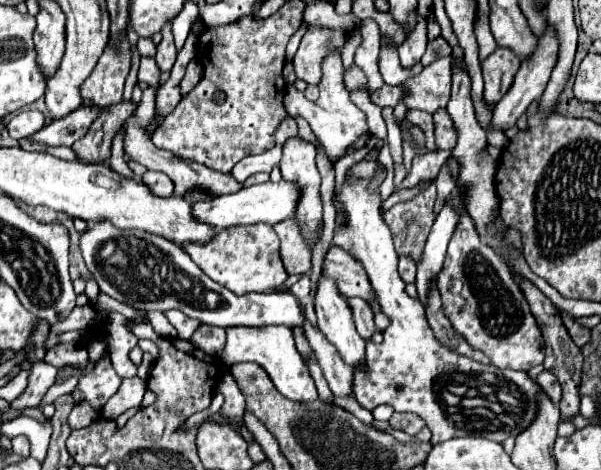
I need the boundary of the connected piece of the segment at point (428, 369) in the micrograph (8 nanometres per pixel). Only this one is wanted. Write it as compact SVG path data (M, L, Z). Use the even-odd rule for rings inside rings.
M378 157L354 163L346 171L344 183L340 187L334 187L334 195L332 195L336 211L344 213L344 221L340 225L336 225L334 243L364 265L364 269L370 277L370 283L376 291L382 313L386 313L390 317L390 327L382 333L384 341L380 345L366 343L366 357L364 357L366 369L354 371L354 381L352 381L354 397L368 411L386 403L386 405L392 405L396 411L420 415L432 431L432 441L430 441L432 445L444 443L454 437L466 437L466 435L484 437L484 439L492 439L496 443L504 443L508 437L516 437L516 435L520 435L520 431L526 431L530 427L532 419L536 417L536 407L538 407L536 395L540 393L540 387L522 371L498 369L494 365L478 363L470 357L450 351L440 341L436 341L436 337L424 317L424 305L418 299L412 299L406 295L406 291L404 291L406 285L400 279L398 269L396 269L398 255L392 245L392 233L388 231L386 223L380 217L380 203L382 203L380 187L376 187L376 189L370 187L370 183L376 177L380 167L386 173L386 167L378 161Z

